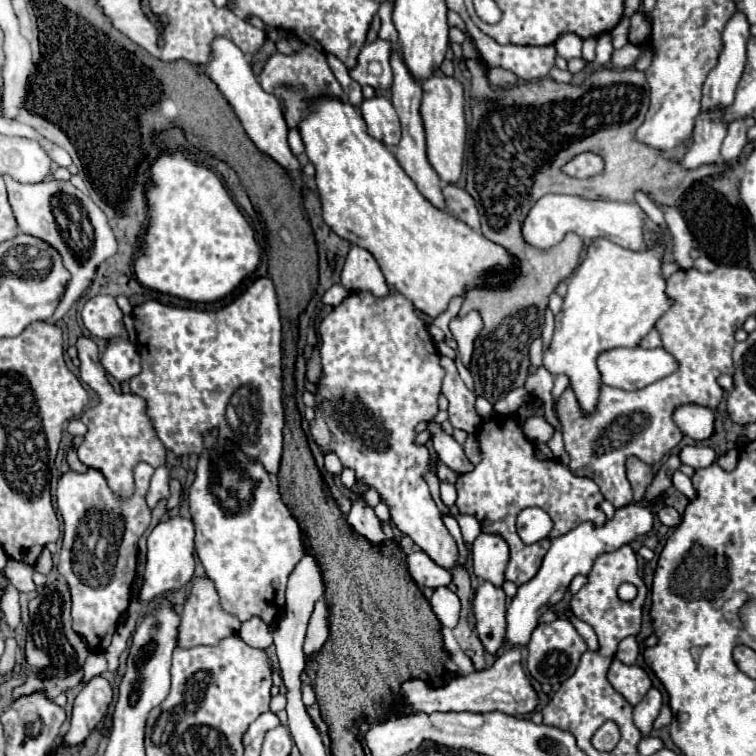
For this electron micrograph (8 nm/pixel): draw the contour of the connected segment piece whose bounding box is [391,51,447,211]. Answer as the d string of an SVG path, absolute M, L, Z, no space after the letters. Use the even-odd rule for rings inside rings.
M399 51L393 53L391 57L391 67L393 67L393 87L391 87L391 101L393 101L393 107L399 115L399 121L401 121L401 131L403 131L403 137L395 149L395 157L399 161L399 165L405 169L405 173L415 181L417 189L421 191L421 195L437 209L443 209L447 211L447 205L445 205L445 197L443 197L443 185L441 185L441 179L437 175L437 171L431 167L427 155L425 155L425 129L423 129L423 119L421 119L421 113L419 113L419 107L421 107L421 87L419 83L411 77L411 73L407 71L405 63L401 61L401 55Z

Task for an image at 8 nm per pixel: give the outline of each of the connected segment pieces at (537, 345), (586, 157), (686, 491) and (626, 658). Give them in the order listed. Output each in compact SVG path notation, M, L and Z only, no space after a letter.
M535 339L535 343L531 343L529 347L529 359L531 359L531 365L529 365L529 373L535 373L541 365L543 365L543 339Z
M581 153L577 155L577 159L569 161L563 171L571 177L577 177L577 179L587 179L587 177L593 177L597 173L603 171L603 159L595 153Z
M677 471L677 473L673 475L673 487L675 487L679 493L683 493L689 501L695 497L695 489L693 489L691 479L689 479L687 475L683 475L681 471Z
M627 637L619 643L615 657L623 663L633 665L637 661L637 655L639 655L637 637Z

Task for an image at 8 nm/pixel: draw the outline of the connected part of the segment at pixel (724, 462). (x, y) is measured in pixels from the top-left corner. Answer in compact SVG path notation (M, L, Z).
M731 447L725 455L721 455L721 457L717 459L717 465L723 467L725 471L733 471L733 469L737 467L737 459L739 459L739 451L737 451L735 447Z

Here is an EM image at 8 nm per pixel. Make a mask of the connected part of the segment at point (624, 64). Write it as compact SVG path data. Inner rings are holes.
M627 45L627 47L619 49L619 51L613 51L613 55L611 55L611 65L613 65L615 69L627 69L627 67L633 67L641 53L643 53L643 47Z

